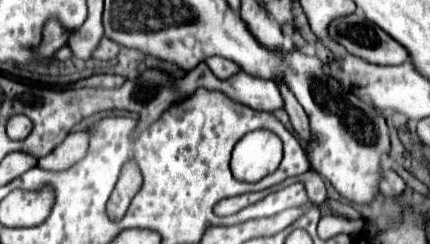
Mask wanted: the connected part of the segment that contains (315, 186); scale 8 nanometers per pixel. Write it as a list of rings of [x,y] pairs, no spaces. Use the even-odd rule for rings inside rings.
[[[306,171],[306,173],[298,175],[298,177],[290,177],[290,179],[286,179],[286,181],[282,183],[282,187],[290,185],[290,183],[302,183],[302,185],[306,187],[306,195],[308,195],[310,201],[324,201],[324,199],[326,199],[324,181],[322,181],[322,177],[316,175],[316,173]]]

